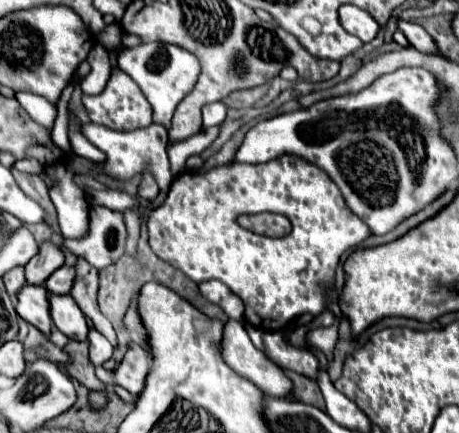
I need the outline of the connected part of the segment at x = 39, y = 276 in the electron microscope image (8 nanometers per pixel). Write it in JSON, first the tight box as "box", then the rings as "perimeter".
{"box":[26,241,64,285],"perimeter":[[[44,241],[40,243],[40,249],[32,261],[28,261],[26,269],[26,281],[30,285],[42,285],[56,269],[64,265],[64,253],[58,245]]]}

